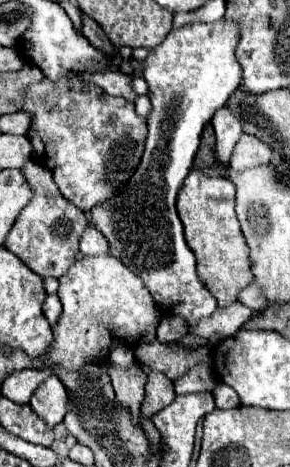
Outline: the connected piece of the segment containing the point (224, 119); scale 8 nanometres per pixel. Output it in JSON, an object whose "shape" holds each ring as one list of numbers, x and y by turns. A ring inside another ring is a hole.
{"shape":[[227,107,217,109,217,113,211,119,213,129,215,129,215,157,223,167,229,167,229,157,233,153,235,143,239,141,239,137,243,135,241,123,233,117,233,113,229,113]]}

